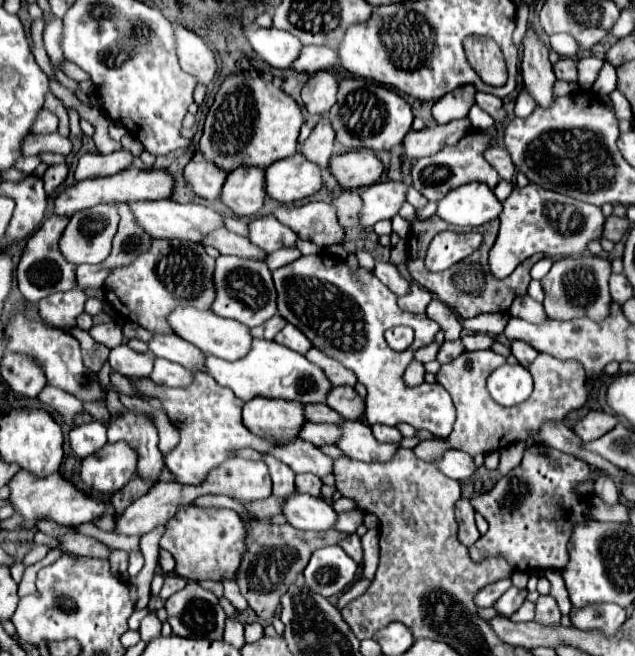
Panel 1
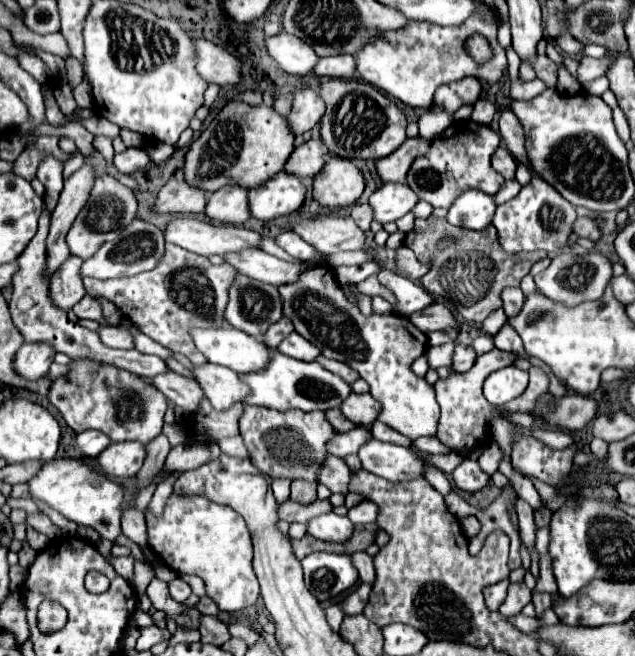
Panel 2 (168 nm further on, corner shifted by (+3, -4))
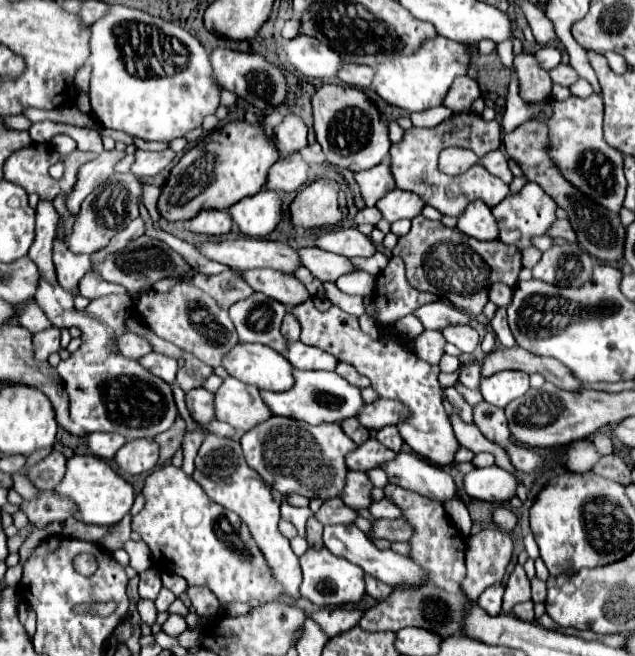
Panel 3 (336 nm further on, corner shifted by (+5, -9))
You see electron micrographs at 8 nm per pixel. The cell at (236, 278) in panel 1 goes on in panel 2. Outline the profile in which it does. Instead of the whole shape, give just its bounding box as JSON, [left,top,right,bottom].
[226,274,282,338]

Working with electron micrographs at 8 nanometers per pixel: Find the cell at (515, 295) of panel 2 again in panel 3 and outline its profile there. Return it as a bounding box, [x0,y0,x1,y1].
[488,283,514,307]

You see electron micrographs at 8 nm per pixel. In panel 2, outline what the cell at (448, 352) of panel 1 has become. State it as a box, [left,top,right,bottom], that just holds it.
[452,344,478,372]

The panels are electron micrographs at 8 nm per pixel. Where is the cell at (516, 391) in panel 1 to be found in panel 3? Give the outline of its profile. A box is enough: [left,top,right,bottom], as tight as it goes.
[480,371,528,407]

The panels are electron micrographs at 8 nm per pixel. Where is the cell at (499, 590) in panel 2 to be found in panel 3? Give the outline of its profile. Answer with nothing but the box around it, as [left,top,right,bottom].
[478,583,504,615]

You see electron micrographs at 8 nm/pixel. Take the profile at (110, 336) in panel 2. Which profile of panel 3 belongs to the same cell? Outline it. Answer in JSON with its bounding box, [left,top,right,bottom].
[118,333,152,359]

